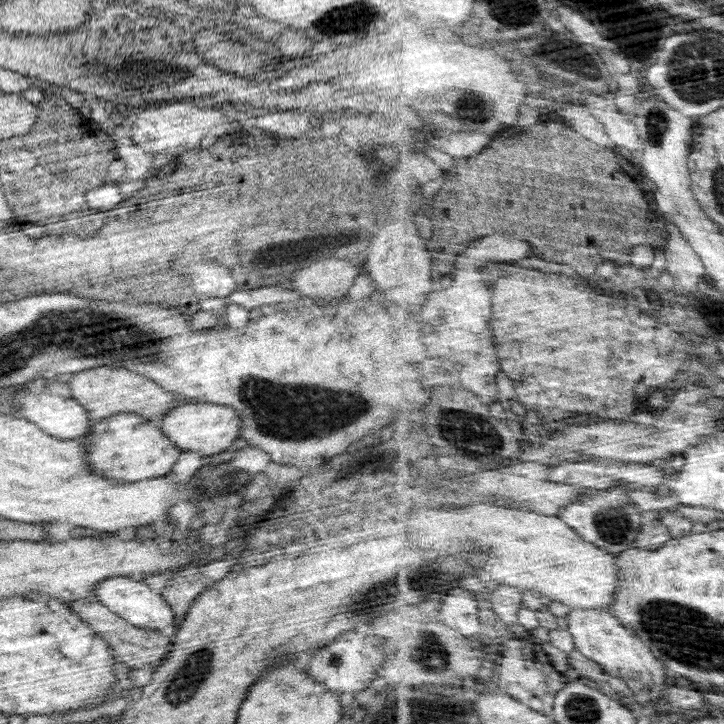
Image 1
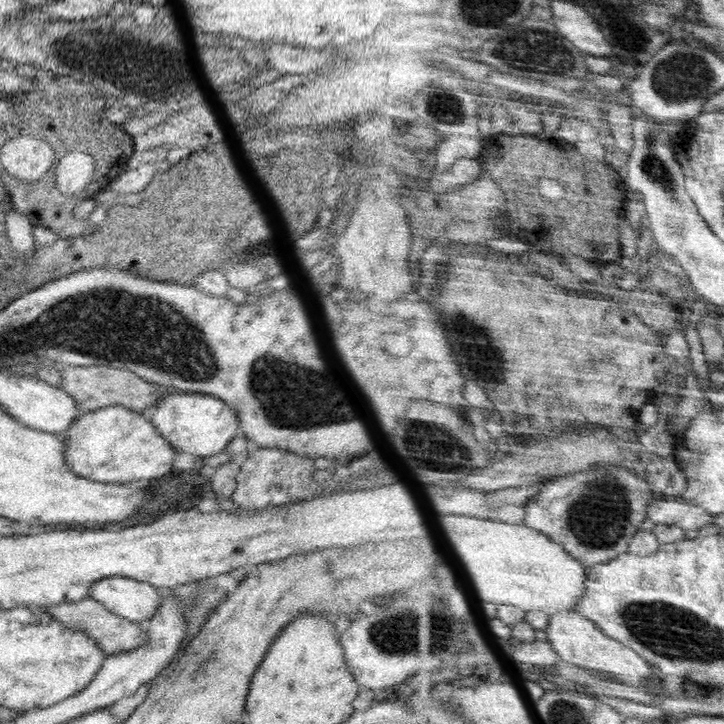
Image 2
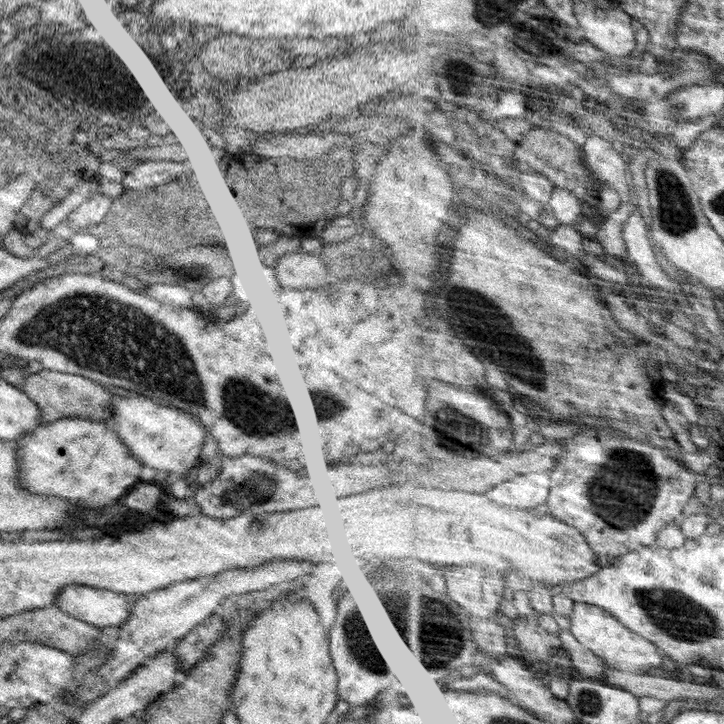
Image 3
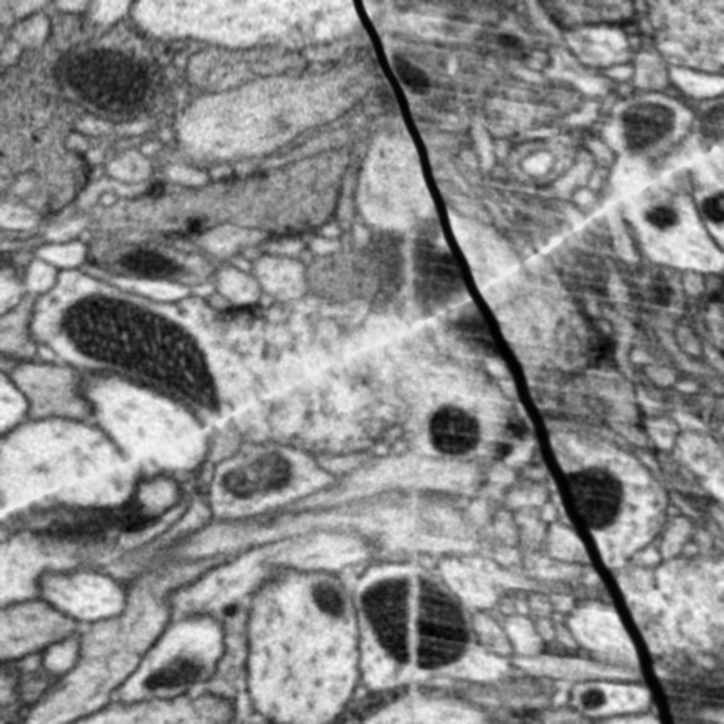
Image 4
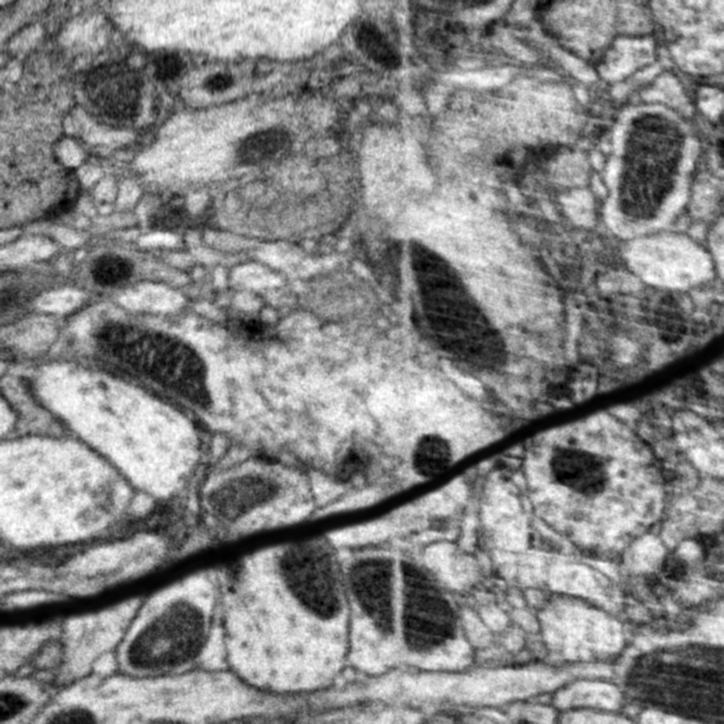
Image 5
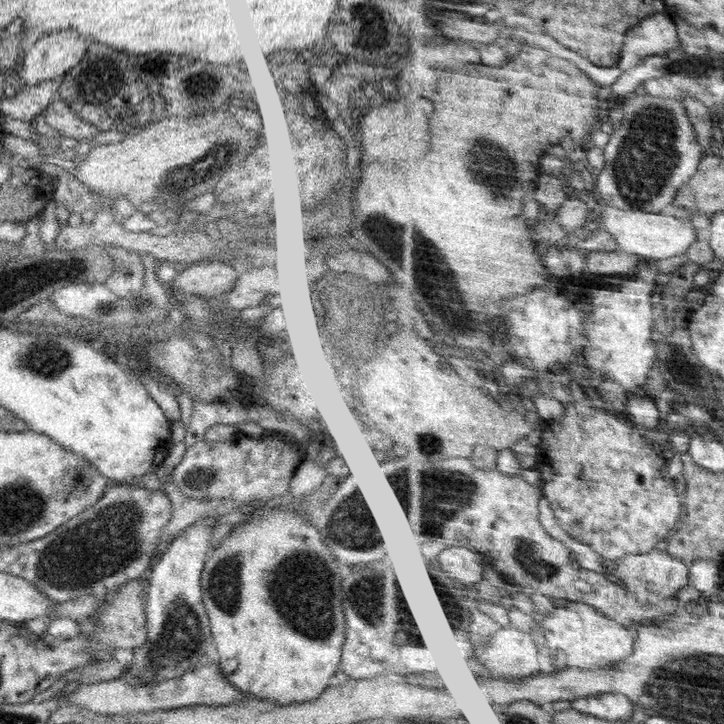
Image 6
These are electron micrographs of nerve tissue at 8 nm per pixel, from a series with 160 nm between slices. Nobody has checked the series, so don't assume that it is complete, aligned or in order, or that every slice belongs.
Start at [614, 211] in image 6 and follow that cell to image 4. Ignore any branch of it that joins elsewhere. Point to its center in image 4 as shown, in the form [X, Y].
[669, 230]

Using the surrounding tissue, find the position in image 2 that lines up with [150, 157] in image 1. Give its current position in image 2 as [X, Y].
[169, 147]

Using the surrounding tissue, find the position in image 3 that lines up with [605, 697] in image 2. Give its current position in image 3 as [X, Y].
[624, 688]

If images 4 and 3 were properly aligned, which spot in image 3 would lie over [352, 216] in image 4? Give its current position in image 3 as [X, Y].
[358, 213]

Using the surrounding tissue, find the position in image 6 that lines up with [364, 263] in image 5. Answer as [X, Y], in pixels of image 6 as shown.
[368, 253]

